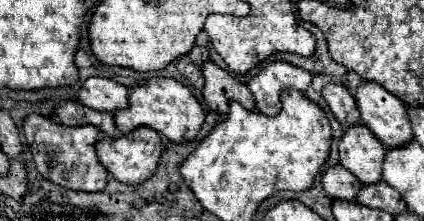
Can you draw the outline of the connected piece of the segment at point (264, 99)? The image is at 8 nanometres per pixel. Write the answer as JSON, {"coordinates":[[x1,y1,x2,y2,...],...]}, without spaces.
{"coordinates":[[272,62,256,78,248,82,248,88,256,98,258,110,262,114,276,116,276,112,280,112,280,92,284,88,296,88,300,92,306,92,310,82,310,72,288,62]]}

